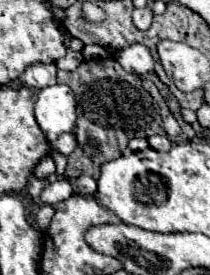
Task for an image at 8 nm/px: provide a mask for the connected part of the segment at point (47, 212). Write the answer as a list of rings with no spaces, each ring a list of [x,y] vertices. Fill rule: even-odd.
[[[42,206],[40,210],[38,210],[38,214],[36,214],[36,228],[40,230],[40,232],[46,232],[46,226],[50,224],[50,218],[54,216],[54,208],[52,206]]]

